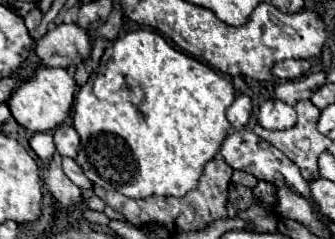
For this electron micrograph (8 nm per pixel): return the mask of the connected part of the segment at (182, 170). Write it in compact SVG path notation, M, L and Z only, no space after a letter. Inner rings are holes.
M154 30L128 32L105 50L99 68L76 96L72 122L86 154L78 154L76 162L104 190L116 190L128 198L148 198L154 194L180 198L196 188L204 164L220 150L230 128L226 108L232 102L232 82L216 70L176 50Z

